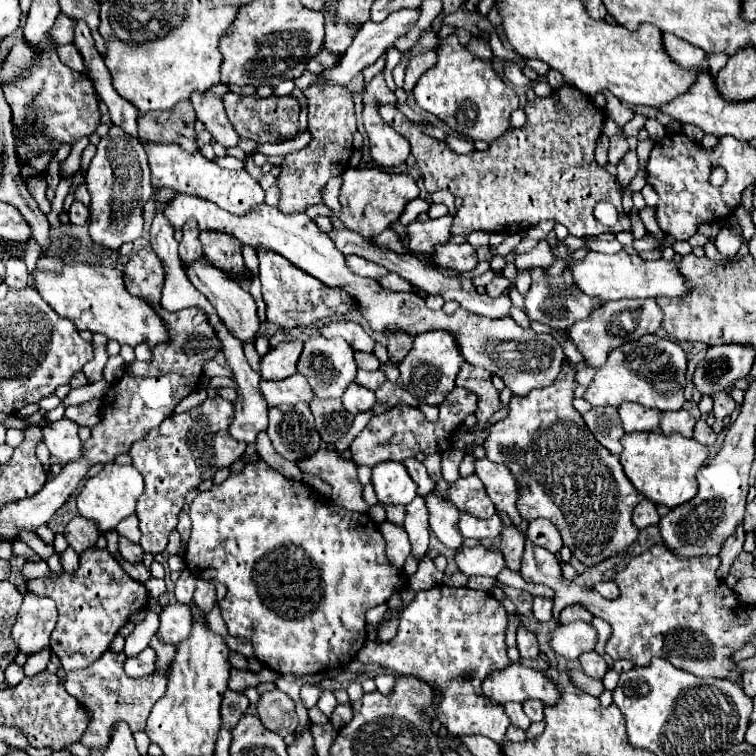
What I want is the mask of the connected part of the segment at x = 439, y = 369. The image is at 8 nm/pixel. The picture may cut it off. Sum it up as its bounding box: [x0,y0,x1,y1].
[400,332,462,404]

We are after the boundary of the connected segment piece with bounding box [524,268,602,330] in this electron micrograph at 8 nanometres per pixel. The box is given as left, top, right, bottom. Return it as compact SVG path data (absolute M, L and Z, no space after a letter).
M532 268L530 274L532 274L532 286L530 286L528 294L524 296L524 314L534 322L546 324L550 328L566 330L576 320L588 318L592 308L598 308L602 304L600 300L592 300L590 296L584 296L578 288L572 288L572 284L568 284L568 280L564 280L564 274L552 278L552 276L546 276L542 268Z

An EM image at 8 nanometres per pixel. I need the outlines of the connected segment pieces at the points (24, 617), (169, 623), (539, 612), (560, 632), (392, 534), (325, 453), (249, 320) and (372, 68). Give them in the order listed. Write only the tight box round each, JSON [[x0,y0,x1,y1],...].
[[12,590,56,654],[158,604,192,644],[534,596,554,622],[550,622,596,660],[378,520,410,568],[296,450,368,512],[186,260,260,344],[362,54,386,82]]

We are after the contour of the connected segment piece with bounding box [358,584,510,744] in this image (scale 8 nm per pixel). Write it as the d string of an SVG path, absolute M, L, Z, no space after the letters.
M436 584L428 590L422 590L416 594L414 602L400 614L400 626L398 634L390 642L372 642L368 640L362 650L358 652L360 662L374 662L382 668L388 668L396 672L398 676L412 676L420 682L428 684L432 692L440 692L440 702L436 706L436 694L432 694L432 704L422 710L422 716L428 722L440 720L440 724L452 734L452 736L466 736L466 734L482 734L492 738L496 744L502 744L506 736L506 728L510 726L510 718L502 704L490 700L482 692L482 682L490 672L504 670L508 660L508 646L504 642L508 616L504 606L490 594L490 592L478 592L472 588L452 588L446 584Z

